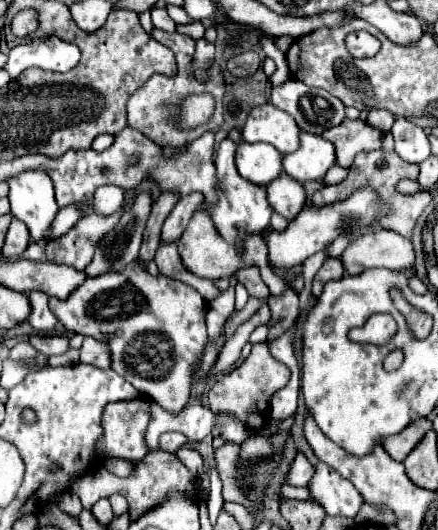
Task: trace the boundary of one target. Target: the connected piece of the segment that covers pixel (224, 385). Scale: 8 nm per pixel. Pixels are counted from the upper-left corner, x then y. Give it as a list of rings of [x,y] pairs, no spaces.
[[[261,342],[261,344],[255,344],[251,354],[243,360],[241,366],[237,366],[235,370],[227,372],[223,378],[215,380],[211,386],[209,386],[209,408],[215,412],[215,414],[233,414],[237,420],[241,420],[249,430],[253,432],[259,432],[261,428],[265,428],[269,424],[269,400],[271,396],[281,390],[287,380],[289,380],[291,372],[287,370],[285,364],[277,362],[269,348],[267,348],[267,342]]]

